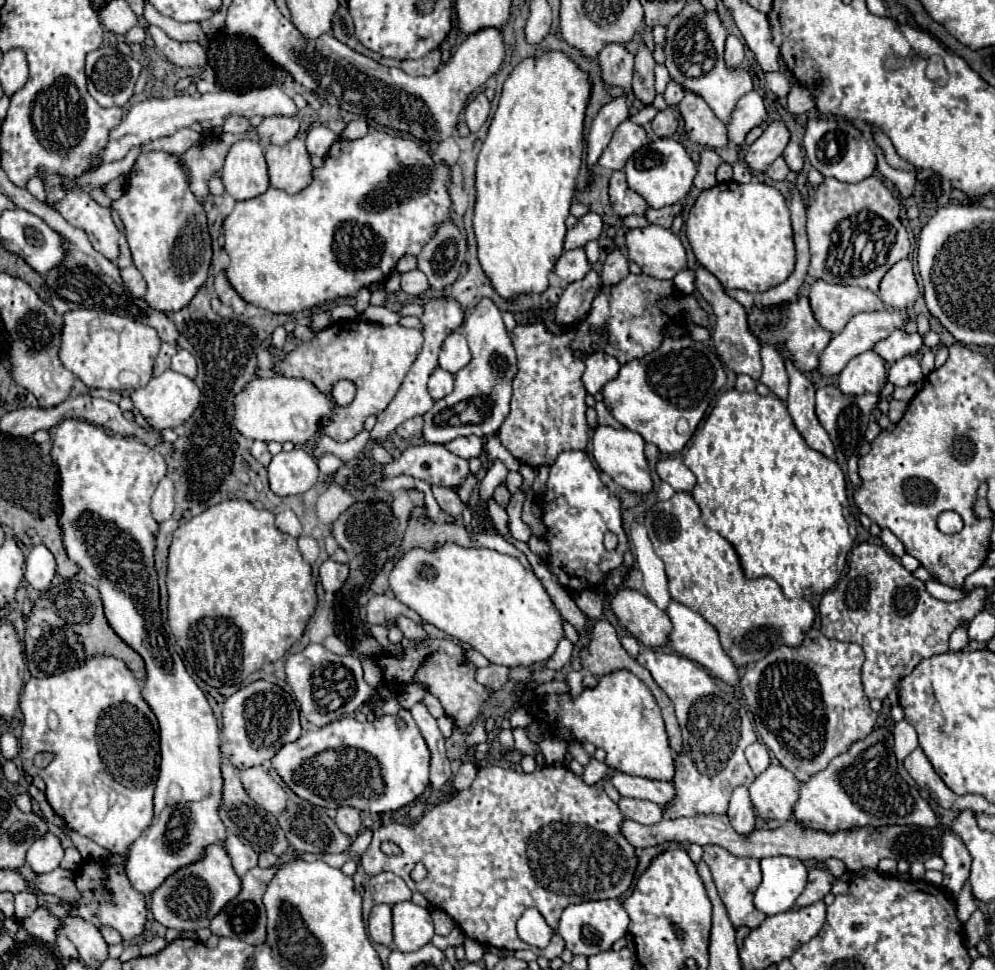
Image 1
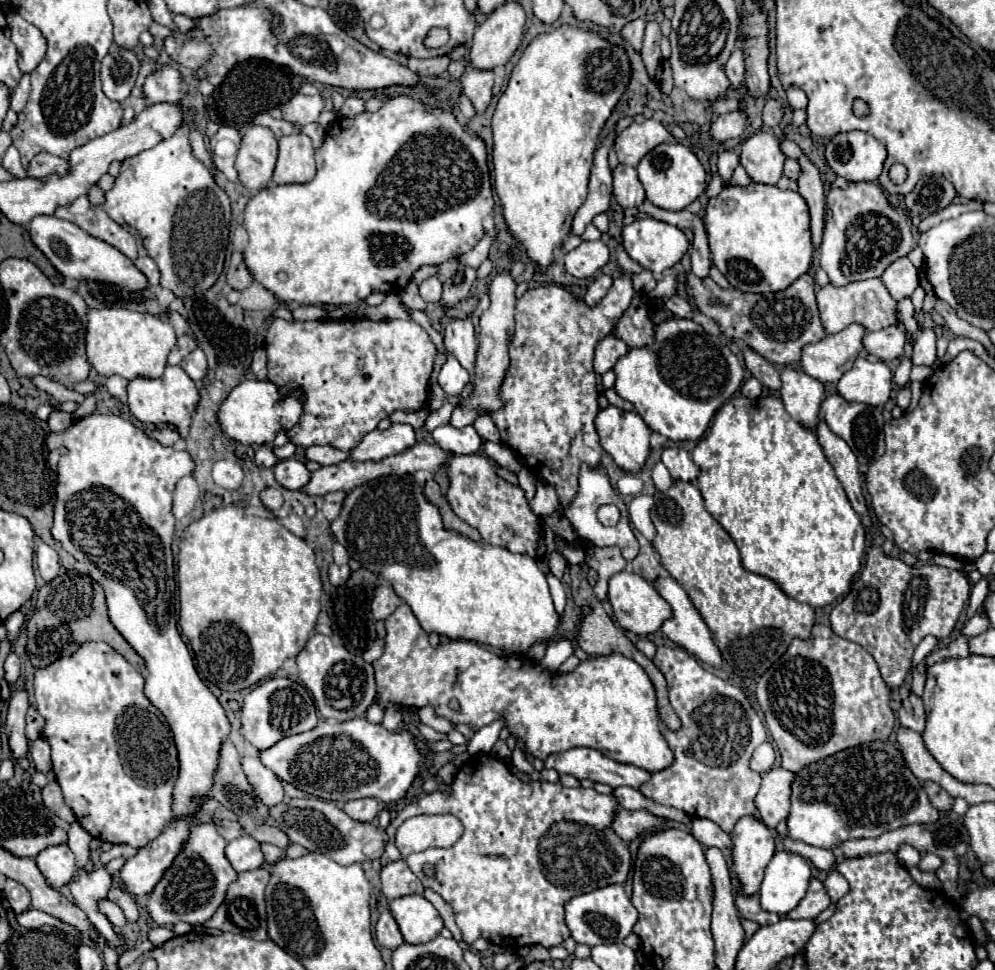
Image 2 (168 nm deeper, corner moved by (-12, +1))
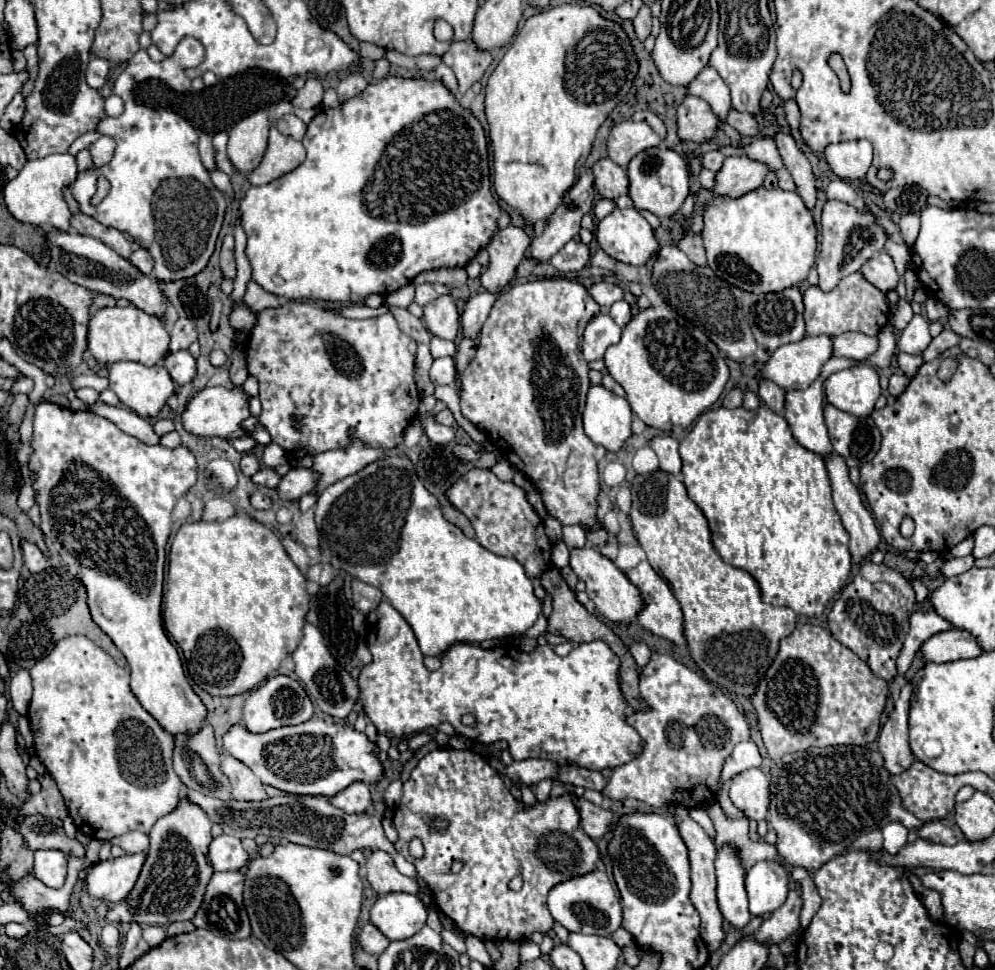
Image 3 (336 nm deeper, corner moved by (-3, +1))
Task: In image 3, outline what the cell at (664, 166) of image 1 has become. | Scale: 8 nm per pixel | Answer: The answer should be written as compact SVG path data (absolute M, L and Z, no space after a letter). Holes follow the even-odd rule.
M651 147L641 151L629 161L629 197L637 211L651 211L661 219L669 219L679 213L685 197L689 195L689 169L681 155L673 149Z

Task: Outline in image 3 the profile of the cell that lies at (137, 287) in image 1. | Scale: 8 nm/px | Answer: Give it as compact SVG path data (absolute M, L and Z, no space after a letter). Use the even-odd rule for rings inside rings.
M137 247L135 251L133 251L133 255L131 255L131 259L129 259L141 273L145 273L145 275L151 275L151 271L153 271L153 257L149 255L149 251L147 249L141 249L141 247Z

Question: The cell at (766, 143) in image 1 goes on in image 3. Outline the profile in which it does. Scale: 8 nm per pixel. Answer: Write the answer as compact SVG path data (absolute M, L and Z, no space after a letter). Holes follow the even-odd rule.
M727 157L723 161L723 167L717 171L713 195L737 199L749 191L759 189L767 171L767 165L757 163L749 157Z

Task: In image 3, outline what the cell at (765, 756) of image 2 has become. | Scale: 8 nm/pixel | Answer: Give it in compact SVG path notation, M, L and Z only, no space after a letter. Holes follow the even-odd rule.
M745 741L745 743L735 745L733 753L723 763L721 777L723 777L723 781L729 781L737 773L743 773L751 767L761 767L761 755L759 755L757 745L753 741Z

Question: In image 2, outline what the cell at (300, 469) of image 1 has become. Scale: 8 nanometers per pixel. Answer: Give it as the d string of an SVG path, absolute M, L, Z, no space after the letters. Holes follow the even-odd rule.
M294 457L280 461L274 467L274 471L276 471L276 481L284 489L290 489L290 491L300 491L304 485L308 485L308 481L312 477L312 473L308 471L306 463L304 461L298 461Z

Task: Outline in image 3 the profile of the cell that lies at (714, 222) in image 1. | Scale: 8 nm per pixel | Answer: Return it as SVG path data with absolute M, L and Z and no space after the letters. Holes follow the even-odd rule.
M759 187L739 199L729 197L715 197L705 209L705 227L701 237L707 249L707 265L715 271L717 277L725 279L727 283L751 291L751 293L777 293L787 287L799 287L811 267L815 265L817 255L817 229L813 221L811 209L805 207L803 199L797 193L783 191L783 189L765 189Z

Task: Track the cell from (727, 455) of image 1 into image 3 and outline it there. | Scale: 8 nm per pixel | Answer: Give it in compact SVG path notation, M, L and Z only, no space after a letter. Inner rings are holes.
M759 405L755 411L747 411L743 407L737 409L713 409L713 411L705 411L695 423L693 429L689 431L689 435L681 441L679 445L679 455L683 459L683 483L687 487L687 495L693 503L697 503L697 507L703 511L703 515L709 521L709 529L711 529L711 543L715 547L715 551L723 557L725 563L745 569L747 573L751 573L755 577L755 581L759 583L761 589L761 599L769 605L785 605L789 609L793 609L797 615L807 615L807 617L819 617L825 607L829 605L829 601L845 587L849 573L851 573L851 553L849 553L849 535L841 523L841 517L833 505L831 499L831 483L827 477L827 469L825 463L819 455L807 451L805 447L801 447L795 437L791 435L791 429L785 421L783 415L773 413L767 405Z

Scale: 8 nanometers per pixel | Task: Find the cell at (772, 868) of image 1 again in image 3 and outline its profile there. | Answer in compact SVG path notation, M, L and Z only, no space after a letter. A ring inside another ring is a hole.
M759 861L745 875L745 891L753 917L773 913L789 893L789 873L775 861Z

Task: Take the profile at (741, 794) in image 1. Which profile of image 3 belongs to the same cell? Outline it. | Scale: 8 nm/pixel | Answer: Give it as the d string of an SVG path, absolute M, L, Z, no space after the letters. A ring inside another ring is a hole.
M731 845L719 849L715 869L717 869L717 901L721 915L727 923L731 923L731 927L743 929L749 923L751 913L747 907L745 871L741 869L741 861Z

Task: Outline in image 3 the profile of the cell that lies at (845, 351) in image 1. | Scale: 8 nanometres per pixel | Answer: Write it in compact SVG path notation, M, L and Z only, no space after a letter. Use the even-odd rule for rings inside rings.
M805 335L801 341L797 343L787 343L781 345L779 349L775 349L775 353L767 359L767 363L759 369L759 379L771 379L773 383L777 383L783 391L787 389L807 389L807 385L811 385L819 373L823 363L833 355L833 343L831 337L827 335L819 335L819 337L811 337Z

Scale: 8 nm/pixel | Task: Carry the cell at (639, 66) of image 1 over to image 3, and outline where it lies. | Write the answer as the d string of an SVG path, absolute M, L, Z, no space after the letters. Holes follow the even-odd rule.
M643 5L637 13L637 17L633 19L633 25L635 25L635 33L641 41L645 41L651 33L651 9L649 5Z

